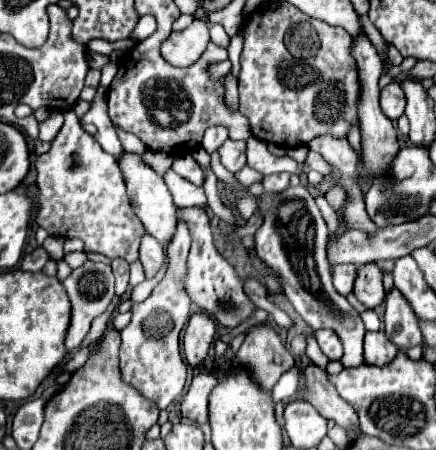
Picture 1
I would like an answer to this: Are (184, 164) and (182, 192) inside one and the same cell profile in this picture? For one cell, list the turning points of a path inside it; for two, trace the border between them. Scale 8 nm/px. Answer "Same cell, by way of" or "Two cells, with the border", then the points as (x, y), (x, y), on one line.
Two cells, with the border (172, 168), (177, 175), (186, 179), (189, 183), (202, 186)

